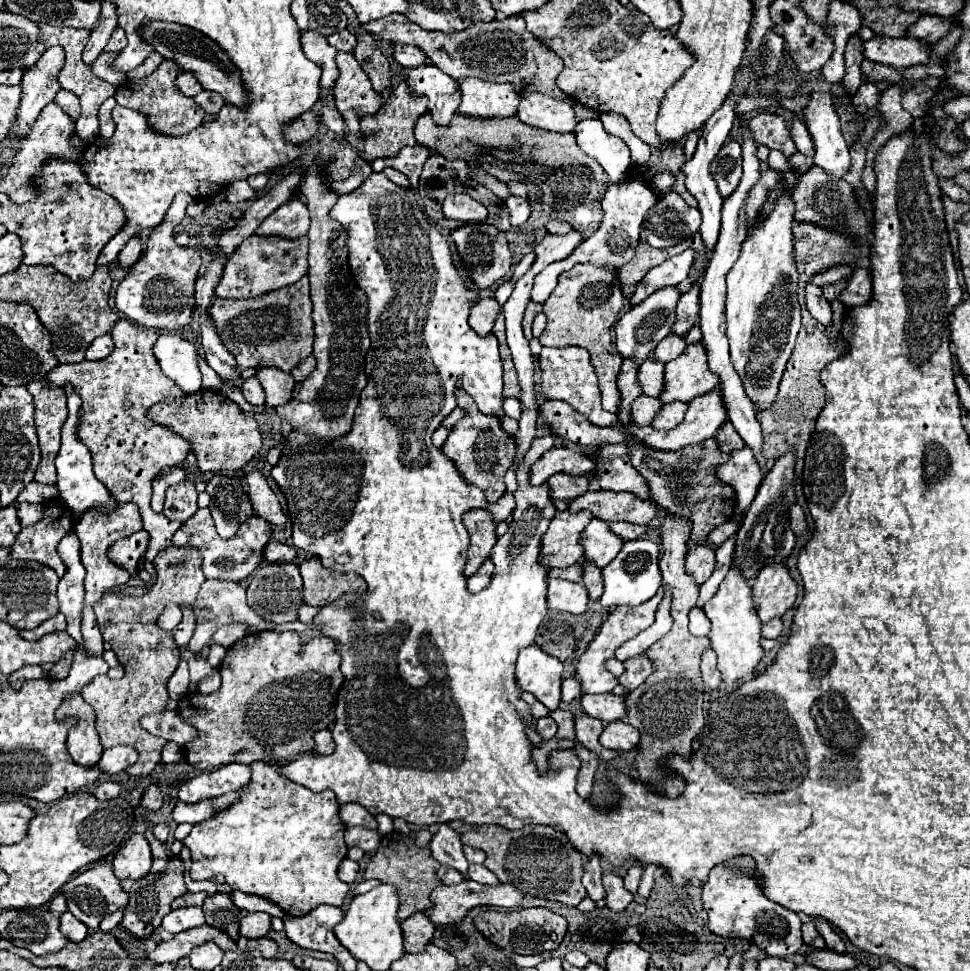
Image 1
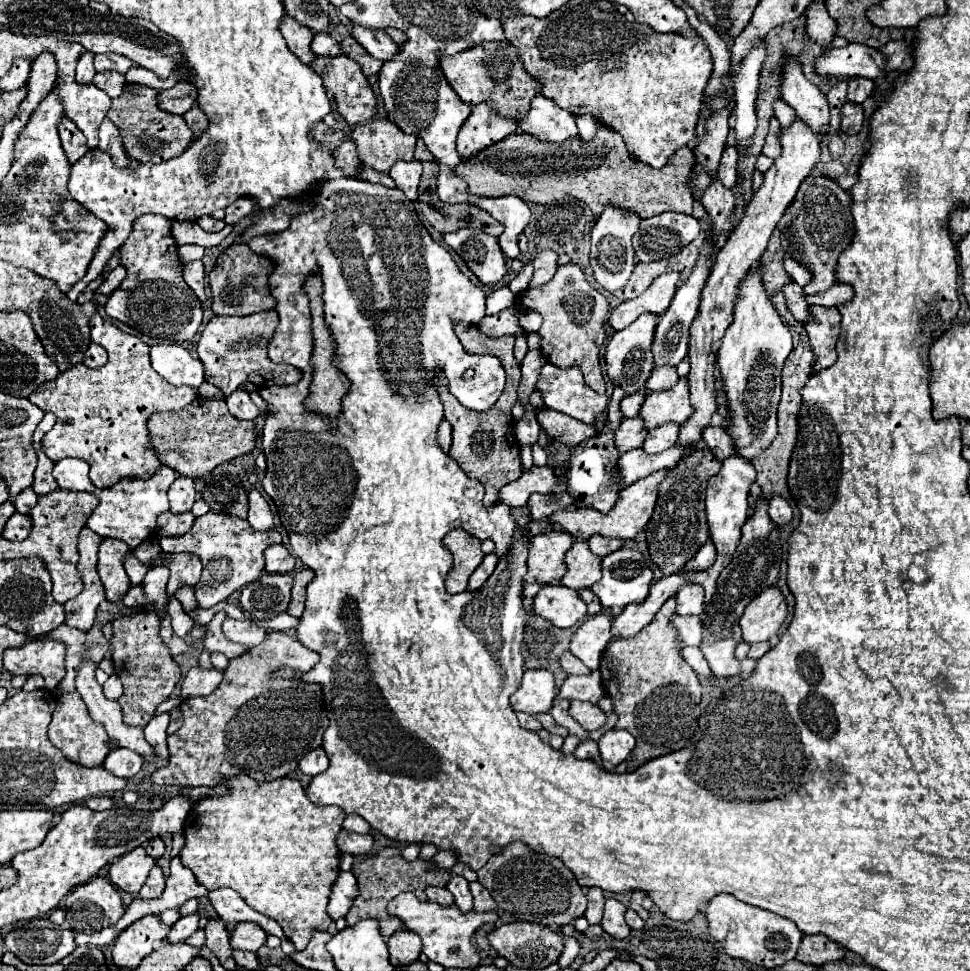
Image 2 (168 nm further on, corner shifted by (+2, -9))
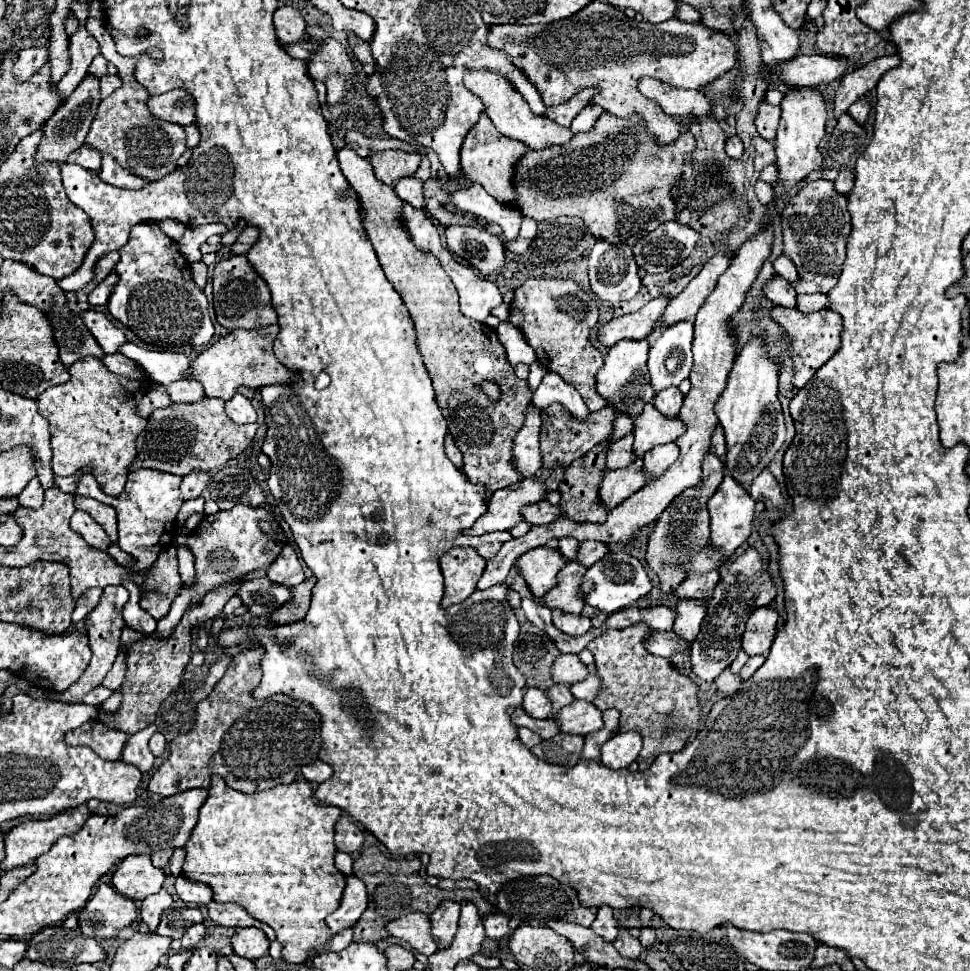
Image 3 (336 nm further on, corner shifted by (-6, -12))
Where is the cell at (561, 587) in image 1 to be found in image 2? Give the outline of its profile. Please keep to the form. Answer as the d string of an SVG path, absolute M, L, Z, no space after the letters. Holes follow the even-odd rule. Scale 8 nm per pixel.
M544 585L534 597L534 613L566 629L578 625L586 617L586 603L580 599L578 591L562 585Z

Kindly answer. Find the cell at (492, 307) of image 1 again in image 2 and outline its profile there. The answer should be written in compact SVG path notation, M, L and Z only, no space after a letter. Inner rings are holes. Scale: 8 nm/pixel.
M504 309L500 315L490 315L484 317L478 327L488 335L488 337L500 337L500 335L520 335L524 329L520 327L518 317L512 313L512 309Z

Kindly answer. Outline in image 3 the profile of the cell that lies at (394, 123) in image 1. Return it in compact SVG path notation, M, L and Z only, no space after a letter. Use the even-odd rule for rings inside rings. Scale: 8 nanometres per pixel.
M382 150L374 152L368 160L374 166L374 174L384 180L384 184L394 184L404 176L412 176L420 166L420 152L404 150Z

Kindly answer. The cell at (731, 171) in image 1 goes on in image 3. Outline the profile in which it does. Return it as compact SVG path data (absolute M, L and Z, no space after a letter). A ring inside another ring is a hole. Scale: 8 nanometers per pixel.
M730 136L726 140L726 154L734 160L740 160L742 154L744 154L744 146L742 146L742 140L738 136Z

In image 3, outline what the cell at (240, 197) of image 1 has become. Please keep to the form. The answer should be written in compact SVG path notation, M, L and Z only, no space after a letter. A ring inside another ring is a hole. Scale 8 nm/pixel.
M222 222L216 224L204 224L204 226L188 226L186 234L182 236L180 244L180 252L184 252L188 262L198 262L202 258L200 254L200 246L212 236L212 234L220 234L220 232L228 232L228 226Z

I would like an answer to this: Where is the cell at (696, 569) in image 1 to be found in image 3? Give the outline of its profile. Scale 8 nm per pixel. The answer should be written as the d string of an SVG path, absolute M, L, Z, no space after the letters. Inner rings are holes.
M680 600L676 610L678 618L674 622L674 632L684 640L694 642L696 634L700 632L700 624L706 616L704 600Z

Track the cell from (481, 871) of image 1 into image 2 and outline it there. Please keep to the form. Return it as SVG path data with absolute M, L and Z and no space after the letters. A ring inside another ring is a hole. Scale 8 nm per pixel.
M470 883L470 891L474 895L474 911L480 911L480 913L486 913L486 911L496 911L496 903L494 899L490 897L490 893L478 883Z

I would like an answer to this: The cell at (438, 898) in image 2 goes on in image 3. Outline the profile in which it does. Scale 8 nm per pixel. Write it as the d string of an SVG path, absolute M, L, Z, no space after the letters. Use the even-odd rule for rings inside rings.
M444 900L430 916L432 920L432 934L436 940L440 940L440 948L446 948L446 944L452 942L452 936L456 934L460 918L460 904L454 900Z

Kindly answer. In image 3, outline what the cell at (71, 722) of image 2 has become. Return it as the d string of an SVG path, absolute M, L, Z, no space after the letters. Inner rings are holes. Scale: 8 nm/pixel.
M88 720L88 724L66 732L64 736L68 746L88 746L102 760L120 760L122 748L128 740L128 734L120 730L108 730L98 720Z

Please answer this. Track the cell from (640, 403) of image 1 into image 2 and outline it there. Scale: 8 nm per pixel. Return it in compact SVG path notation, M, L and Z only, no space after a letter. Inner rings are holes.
M640 417L634 419L622 419L620 427L614 433L614 443L618 453L626 453L630 449L638 449L642 447L644 439L646 439L646 429L644 429L644 421Z

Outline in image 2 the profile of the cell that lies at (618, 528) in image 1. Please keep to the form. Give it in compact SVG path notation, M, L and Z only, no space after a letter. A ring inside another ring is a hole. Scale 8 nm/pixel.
M592 535L588 539L588 545L590 545L592 553L596 553L598 557L604 557L604 555L620 549L622 543L624 543L622 539L606 539L606 537L598 537L598 535Z

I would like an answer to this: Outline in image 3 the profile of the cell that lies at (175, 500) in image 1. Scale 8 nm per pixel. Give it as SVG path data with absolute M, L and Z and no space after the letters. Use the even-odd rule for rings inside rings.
M190 472L188 476L182 478L182 486L180 486L180 492L182 492L182 498L184 500L192 500L192 498L198 498L202 494L202 490L206 488L210 476L206 472Z

